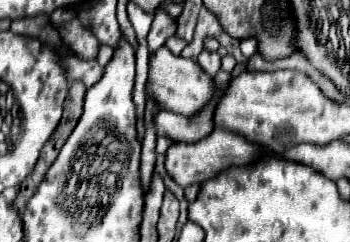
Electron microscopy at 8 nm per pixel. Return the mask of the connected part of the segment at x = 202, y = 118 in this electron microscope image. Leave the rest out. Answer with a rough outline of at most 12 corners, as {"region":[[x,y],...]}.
{"region":[[218,95],[191,116],[159,108],[157,136],[197,142],[213,130]]}

